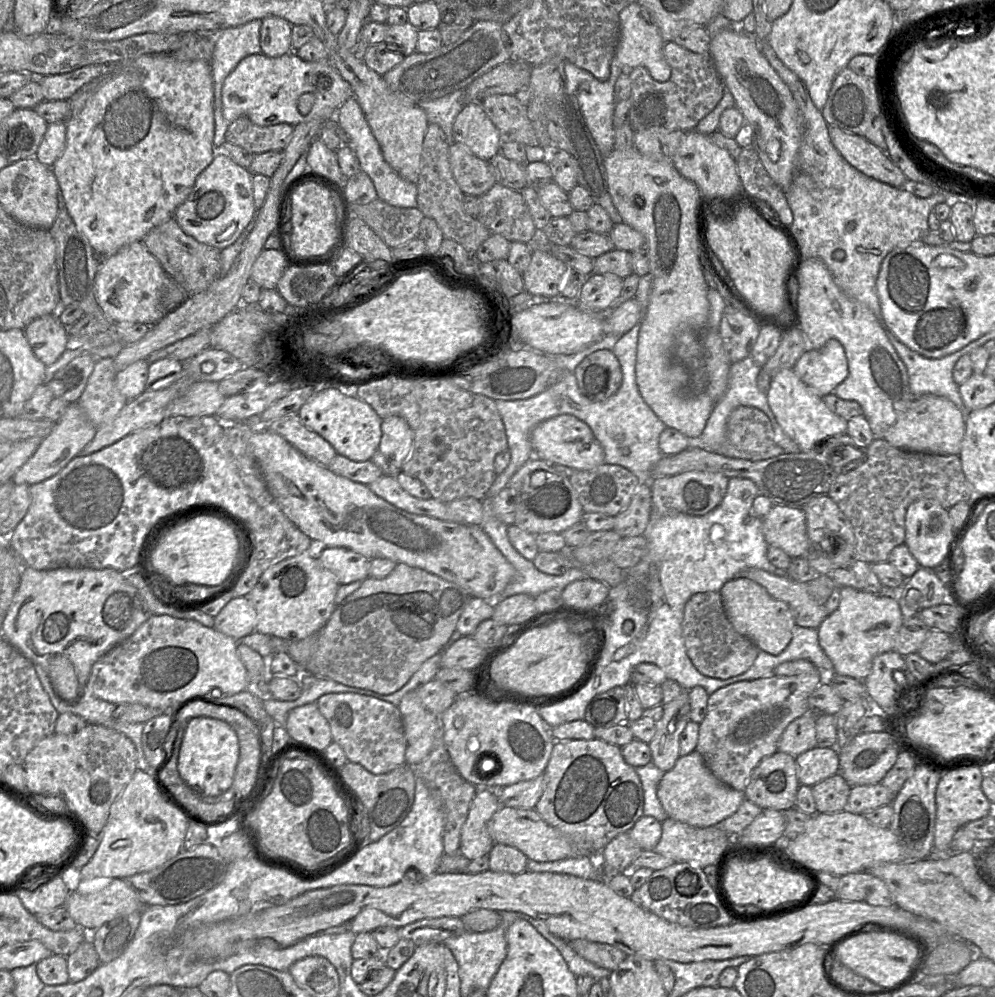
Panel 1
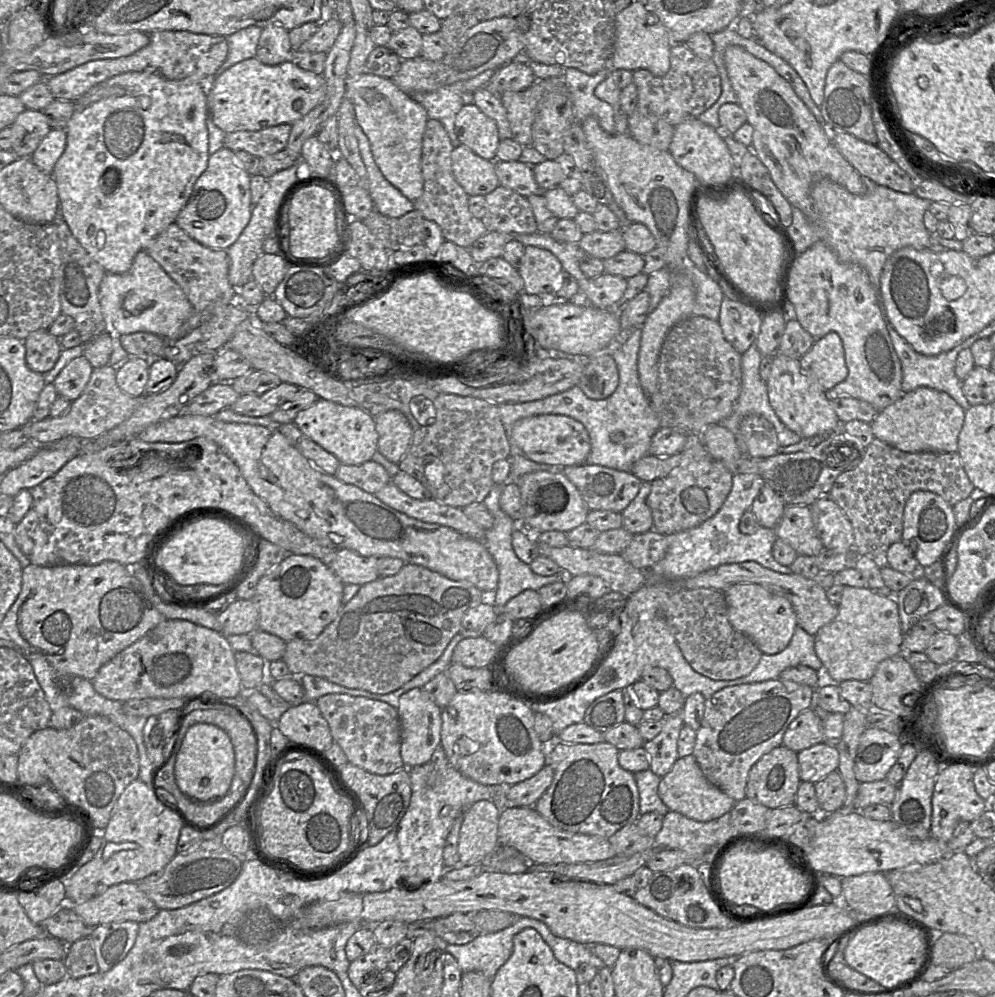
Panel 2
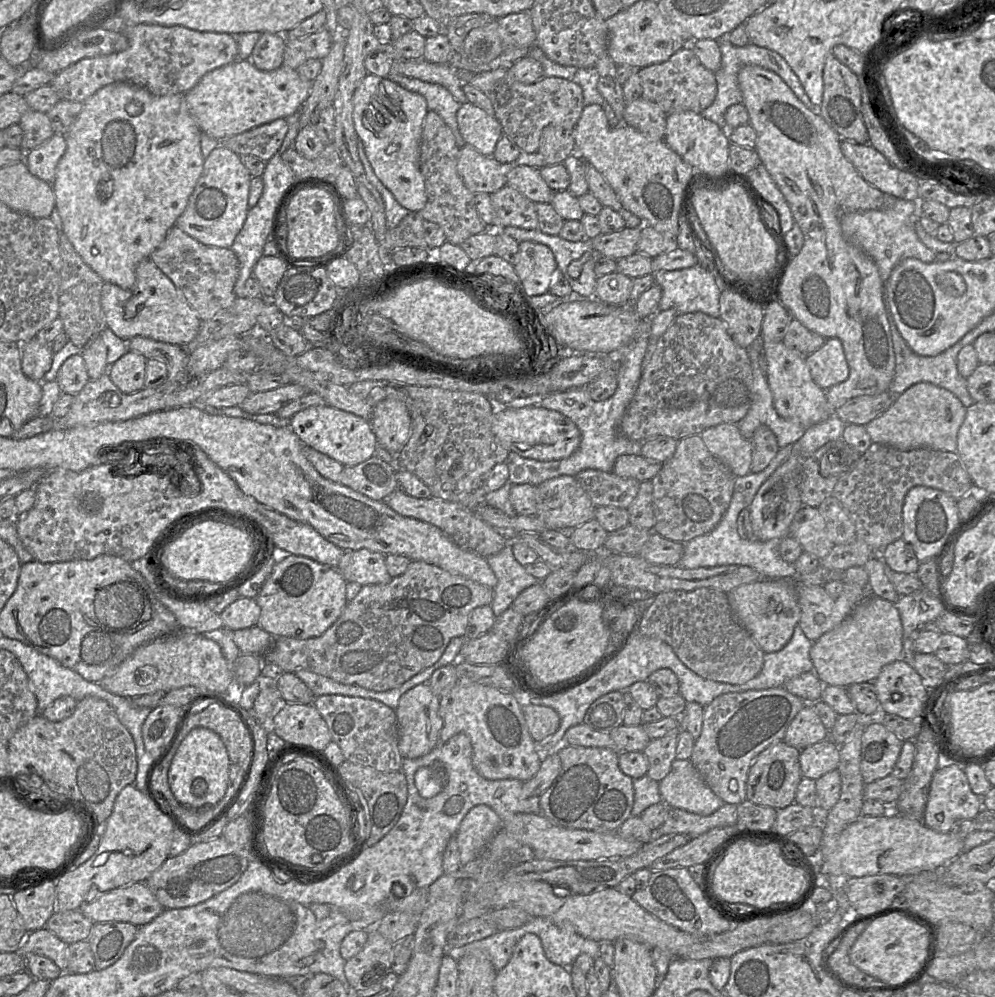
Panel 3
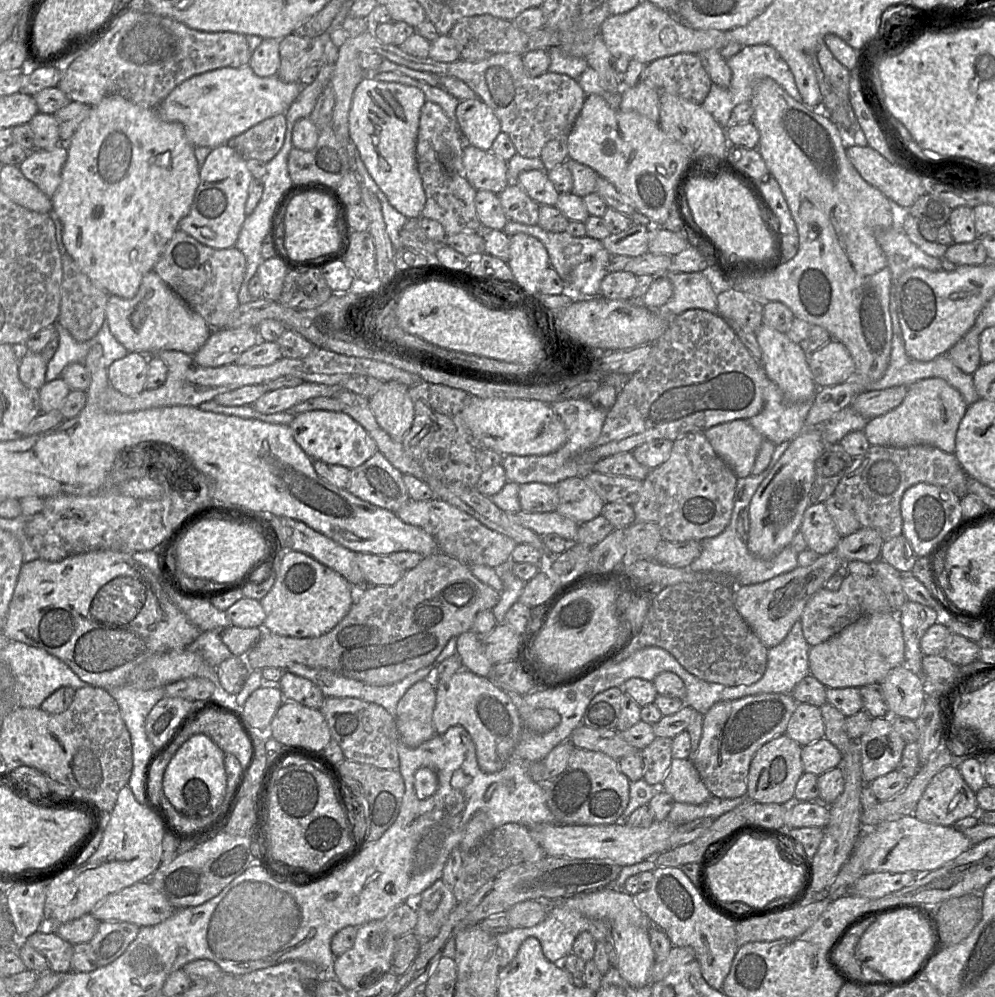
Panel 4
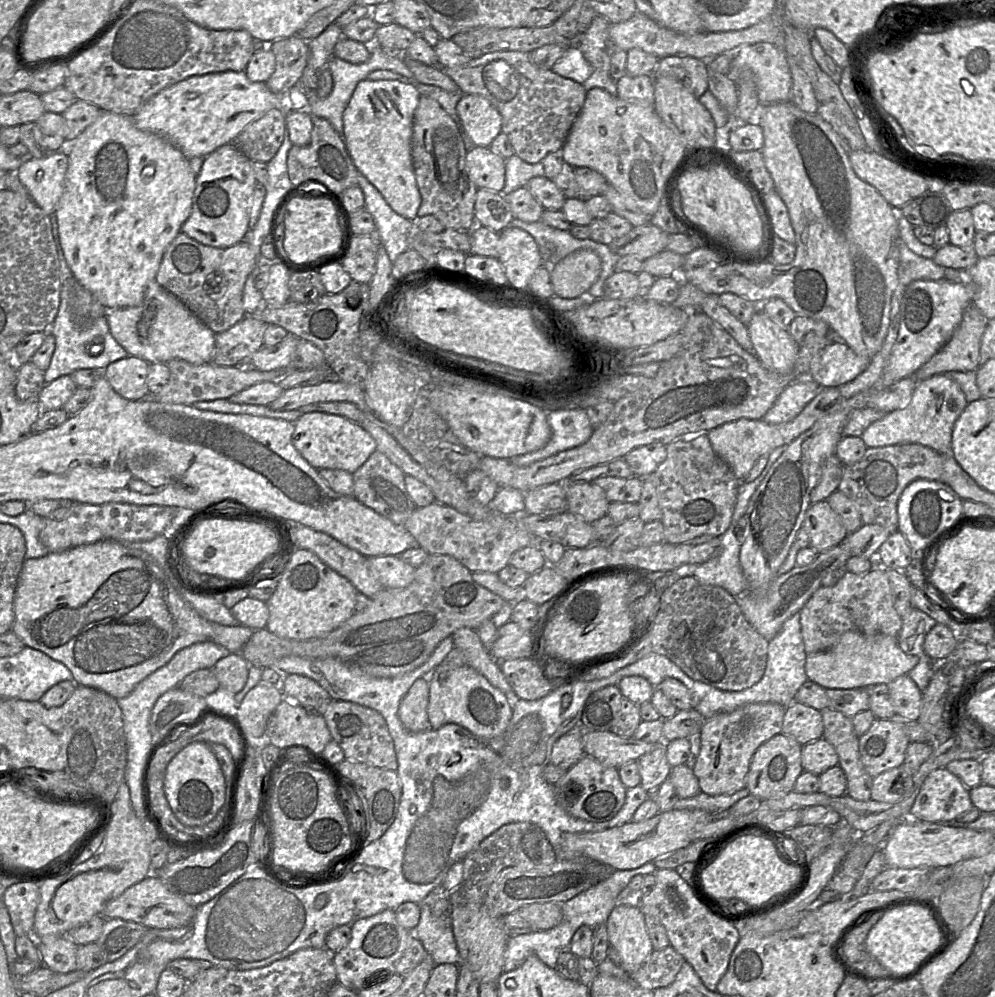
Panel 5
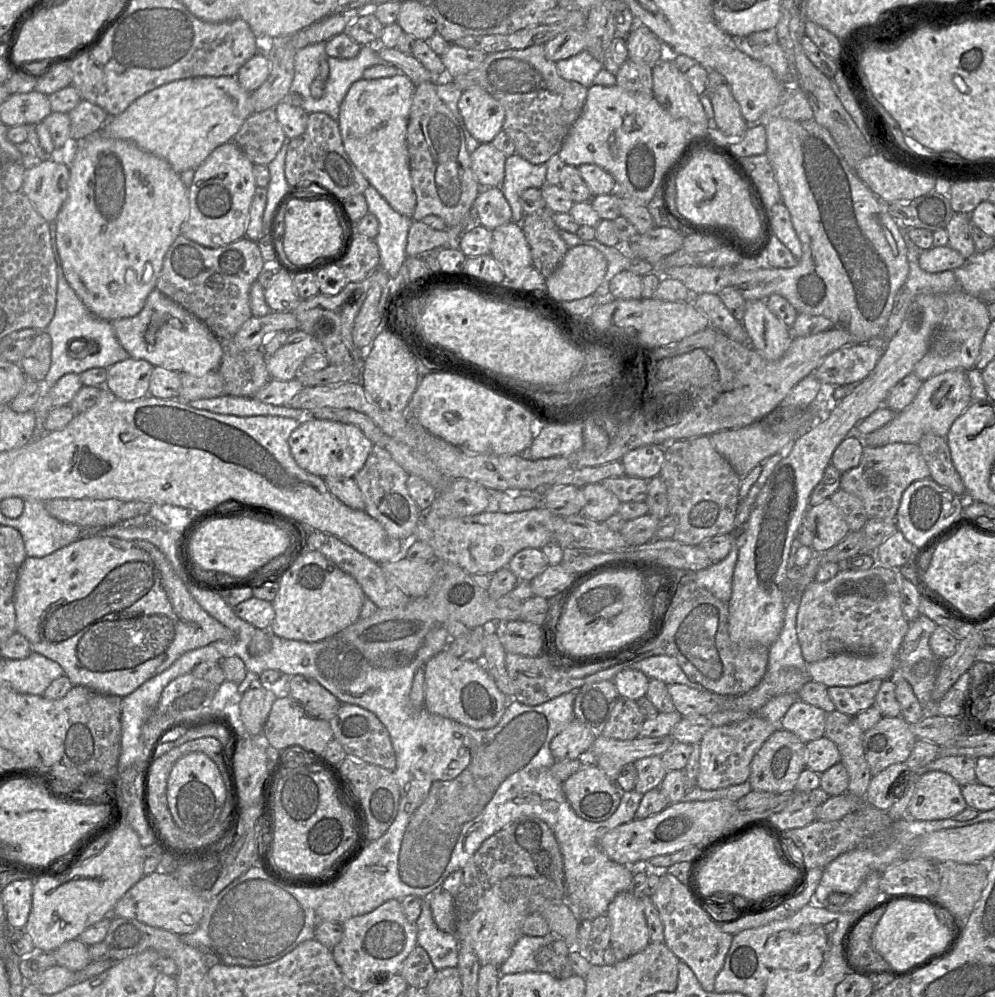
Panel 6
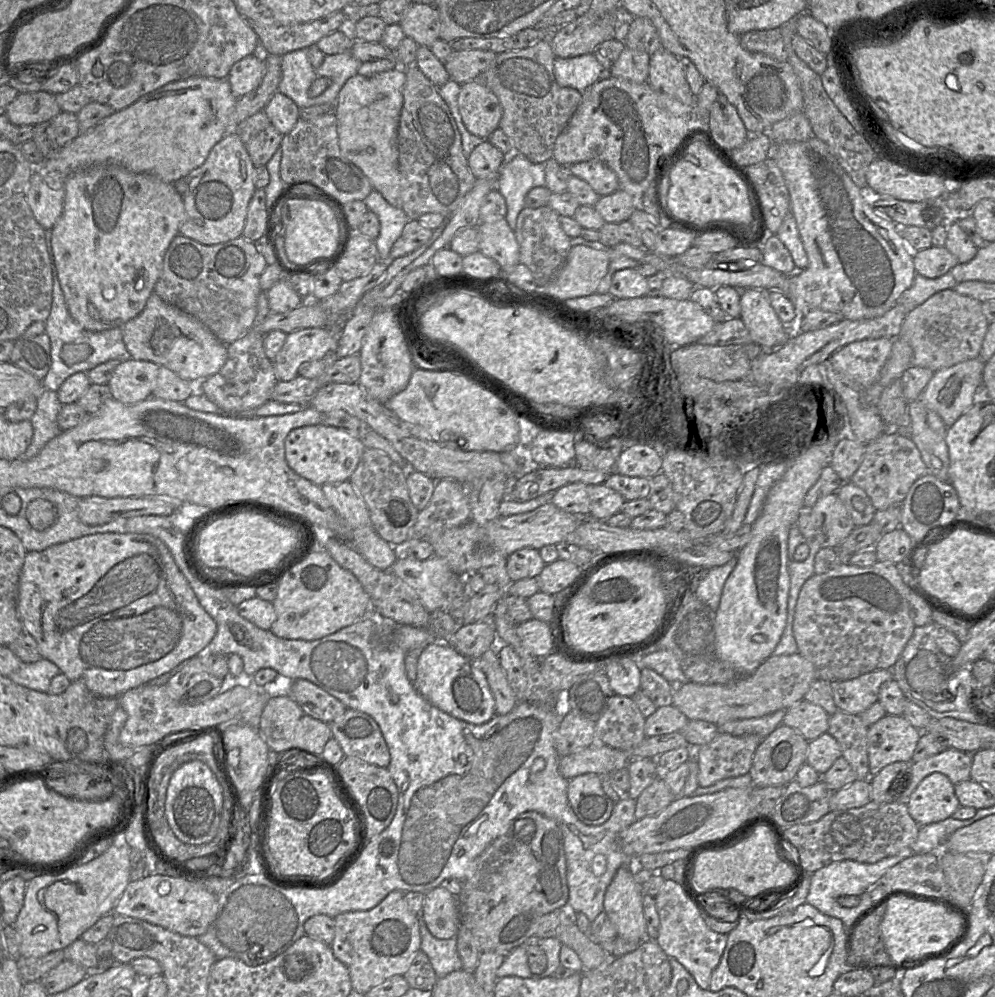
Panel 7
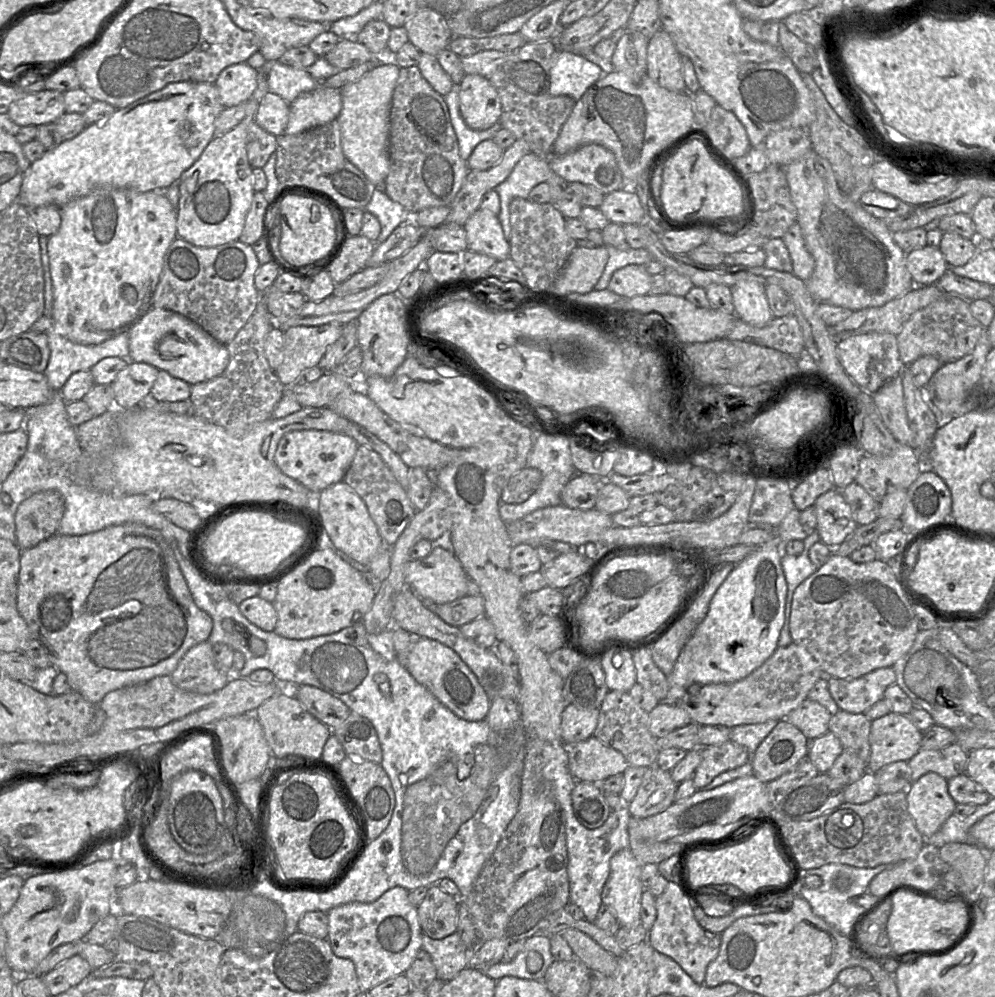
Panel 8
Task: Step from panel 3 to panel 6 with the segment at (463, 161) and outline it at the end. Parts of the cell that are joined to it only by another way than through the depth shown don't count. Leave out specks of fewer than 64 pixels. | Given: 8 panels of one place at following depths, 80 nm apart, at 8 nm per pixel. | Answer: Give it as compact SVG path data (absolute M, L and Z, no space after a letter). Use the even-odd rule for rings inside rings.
M491 143L480 144L470 154L471 168L481 188L501 186L506 158Z

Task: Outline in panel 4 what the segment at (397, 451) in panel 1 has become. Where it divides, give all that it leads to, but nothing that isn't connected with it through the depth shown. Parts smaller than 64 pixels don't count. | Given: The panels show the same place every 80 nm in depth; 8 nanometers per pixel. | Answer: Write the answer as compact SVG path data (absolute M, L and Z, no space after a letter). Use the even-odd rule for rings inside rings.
M384 382L369 399L378 424L396 442L403 441L414 419L414 405L408 388L399 382Z

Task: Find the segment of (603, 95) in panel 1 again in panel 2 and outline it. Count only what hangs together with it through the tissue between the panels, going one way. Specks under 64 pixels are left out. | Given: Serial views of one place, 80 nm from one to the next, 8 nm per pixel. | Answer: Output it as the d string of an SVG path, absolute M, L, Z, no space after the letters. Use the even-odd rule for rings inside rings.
M609 65L596 74L586 74L576 68L566 68L564 75L576 117L579 120L596 117L600 127L609 134L616 133L613 108L595 95L595 88L613 70Z

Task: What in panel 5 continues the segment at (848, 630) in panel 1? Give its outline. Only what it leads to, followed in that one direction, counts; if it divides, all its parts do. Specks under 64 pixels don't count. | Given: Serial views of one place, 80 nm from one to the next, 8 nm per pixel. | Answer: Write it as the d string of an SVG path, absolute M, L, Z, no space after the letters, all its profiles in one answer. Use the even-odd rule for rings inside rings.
M847 631L831 648L807 655L805 672L807 679L824 689L853 689L873 687L876 684L889 684L896 678L908 674L918 662L916 656L905 654L898 645L897 637L885 634L866 635L859 631Z

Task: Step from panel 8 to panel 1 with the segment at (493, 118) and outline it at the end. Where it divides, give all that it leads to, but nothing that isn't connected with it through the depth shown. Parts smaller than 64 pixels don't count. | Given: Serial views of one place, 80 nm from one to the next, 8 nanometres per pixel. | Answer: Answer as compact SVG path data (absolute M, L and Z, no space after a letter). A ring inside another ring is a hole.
M470 102L464 106L455 118L452 132L456 143L467 147L483 161L489 162L500 152L499 132L480 102Z

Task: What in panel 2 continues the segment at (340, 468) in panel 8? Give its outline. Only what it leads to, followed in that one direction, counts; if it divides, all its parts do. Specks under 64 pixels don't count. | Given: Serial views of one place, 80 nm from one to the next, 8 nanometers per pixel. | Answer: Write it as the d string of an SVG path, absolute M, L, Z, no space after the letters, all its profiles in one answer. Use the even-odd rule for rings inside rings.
M318 399L313 405L300 411L293 422L304 435L333 454L340 464L361 465L372 460L378 448L375 417L360 407L343 406Z

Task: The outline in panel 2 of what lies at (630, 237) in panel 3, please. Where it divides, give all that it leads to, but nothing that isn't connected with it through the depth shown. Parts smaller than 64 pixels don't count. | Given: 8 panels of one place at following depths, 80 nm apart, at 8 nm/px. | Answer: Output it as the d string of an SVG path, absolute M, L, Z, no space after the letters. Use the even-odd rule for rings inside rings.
M621 229L583 234L578 244L587 254L602 260L626 250Z

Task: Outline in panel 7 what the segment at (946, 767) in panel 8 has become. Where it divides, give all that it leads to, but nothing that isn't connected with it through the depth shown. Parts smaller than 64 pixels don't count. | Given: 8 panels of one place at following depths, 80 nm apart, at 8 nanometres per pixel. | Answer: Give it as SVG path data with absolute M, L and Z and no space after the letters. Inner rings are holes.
M947 748L936 755L910 763L910 779L897 800L907 804L919 783L934 772L944 774L953 784L968 780L971 767L972 755L954 748Z

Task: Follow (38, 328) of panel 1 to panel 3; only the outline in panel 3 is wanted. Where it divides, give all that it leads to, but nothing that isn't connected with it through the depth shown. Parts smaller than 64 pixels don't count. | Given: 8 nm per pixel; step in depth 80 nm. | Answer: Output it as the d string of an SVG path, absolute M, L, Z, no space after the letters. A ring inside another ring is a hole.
M35 337L22 344L21 368L28 378L43 382L53 359L50 345L39 342Z

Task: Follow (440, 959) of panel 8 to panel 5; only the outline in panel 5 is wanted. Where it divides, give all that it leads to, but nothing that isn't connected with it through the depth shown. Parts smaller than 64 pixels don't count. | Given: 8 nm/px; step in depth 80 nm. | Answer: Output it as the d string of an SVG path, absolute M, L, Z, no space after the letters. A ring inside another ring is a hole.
M421 903L420 918L414 928L414 935L435 965L460 964L449 914L436 917L428 904Z

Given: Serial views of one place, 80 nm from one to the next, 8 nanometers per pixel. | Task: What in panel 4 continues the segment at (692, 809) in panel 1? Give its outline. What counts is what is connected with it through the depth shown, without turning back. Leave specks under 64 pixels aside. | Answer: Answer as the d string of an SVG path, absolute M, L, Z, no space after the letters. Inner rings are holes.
M672 759L659 789L671 795L675 802L693 805L703 804L712 797L688 759Z

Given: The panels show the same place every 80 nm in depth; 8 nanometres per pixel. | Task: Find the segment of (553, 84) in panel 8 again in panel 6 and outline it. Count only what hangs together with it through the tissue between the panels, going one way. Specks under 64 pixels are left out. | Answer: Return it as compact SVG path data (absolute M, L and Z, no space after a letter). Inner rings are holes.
M587 51L559 60L555 65L560 77L578 82L587 88L592 85L597 73L604 68L604 65Z

